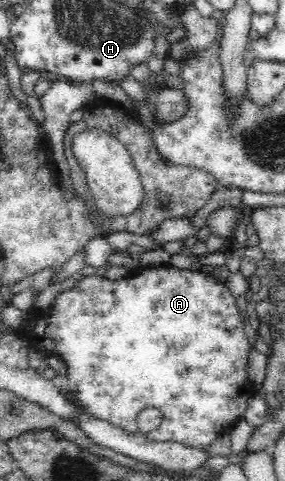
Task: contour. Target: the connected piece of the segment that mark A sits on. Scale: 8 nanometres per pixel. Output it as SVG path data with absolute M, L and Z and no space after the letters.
M171 266L147 267L141 274L123 280L107 280L96 274L83 278L77 282L71 290L61 292L55 298L55 302L46 310L36 310L34 307L27 311L27 320L17 331L28 346L36 350L46 351L48 355L57 355L63 360L67 367L67 378L70 392L73 392L75 400L79 402L82 410L91 417L107 421L130 433L139 432L137 416L145 408L157 408L163 414L162 423L147 434L150 441L158 443L179 443L196 449L205 449L214 442L223 432L240 417L244 417L249 398L257 391L253 384L247 380L247 361L252 345L249 343L243 330L242 314L237 309L236 298L231 294L223 280L216 277L205 276L205 272L194 272L179 270Z

